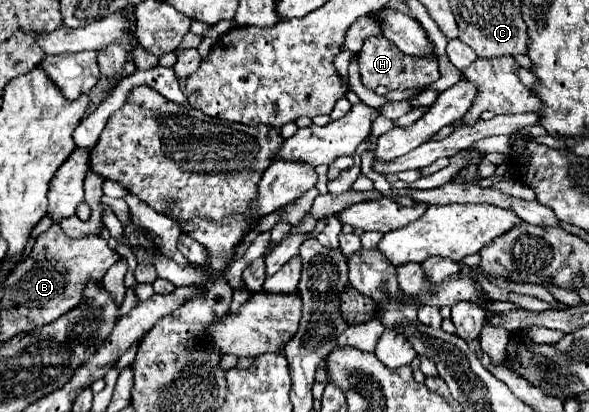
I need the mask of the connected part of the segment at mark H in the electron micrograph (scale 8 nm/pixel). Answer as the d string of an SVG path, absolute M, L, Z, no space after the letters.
M373 35L363 43L363 49L359 53L359 75L361 75L361 83L367 89L375 89L383 85L387 89L399 89L399 91L405 91L405 89L423 91L425 87L429 87L439 79L439 67L435 57L427 59L427 57L405 55L383 35Z

